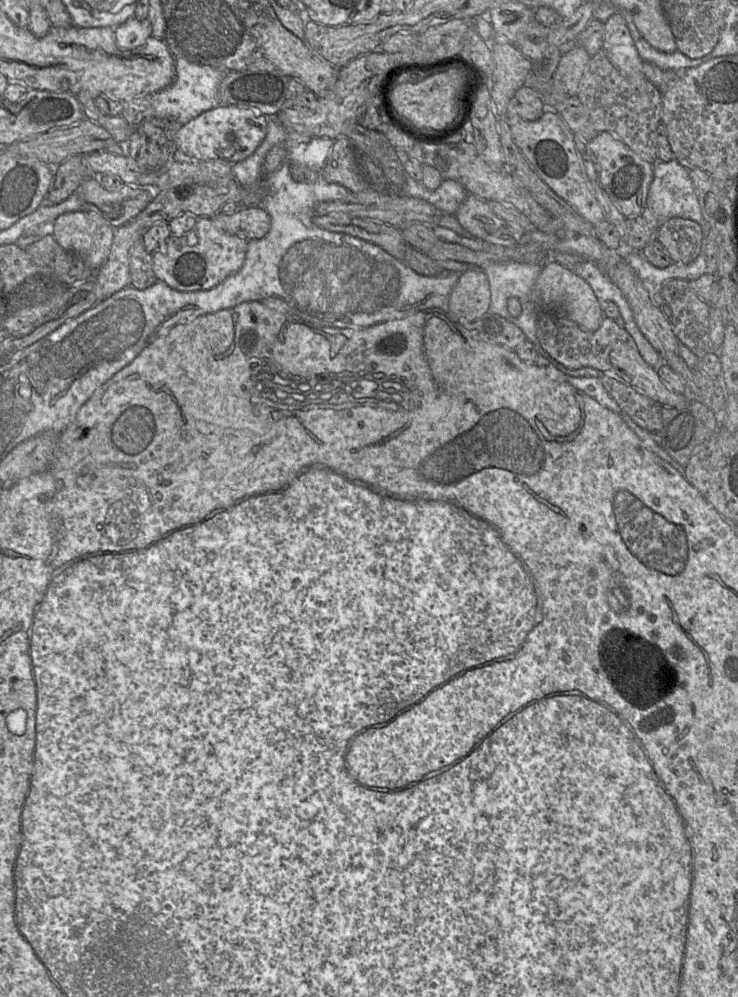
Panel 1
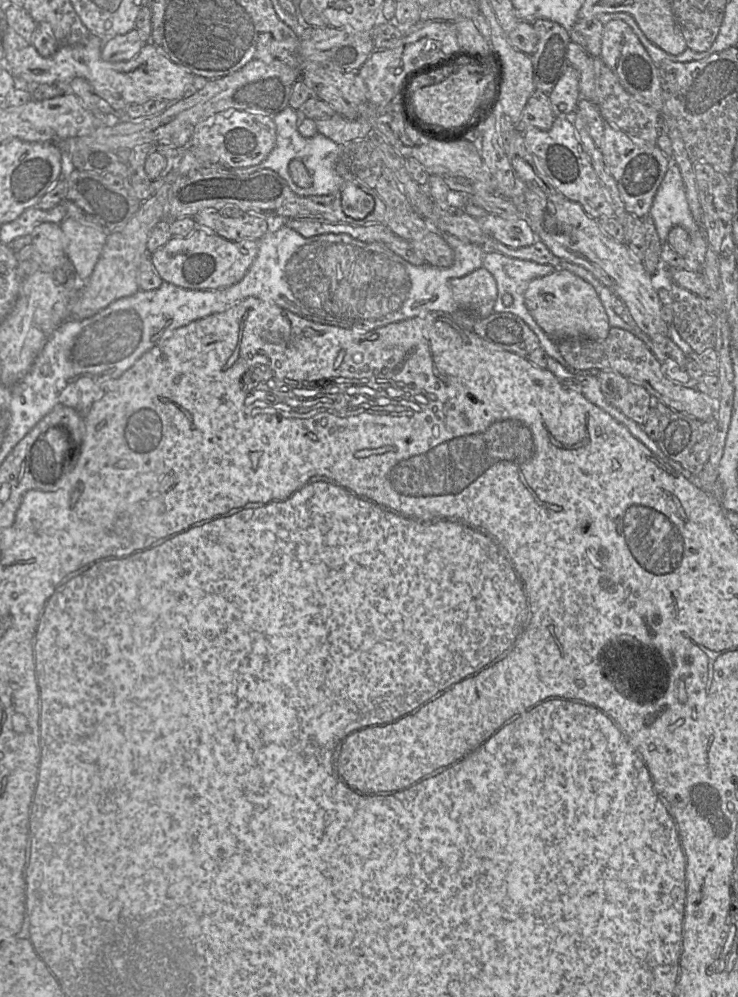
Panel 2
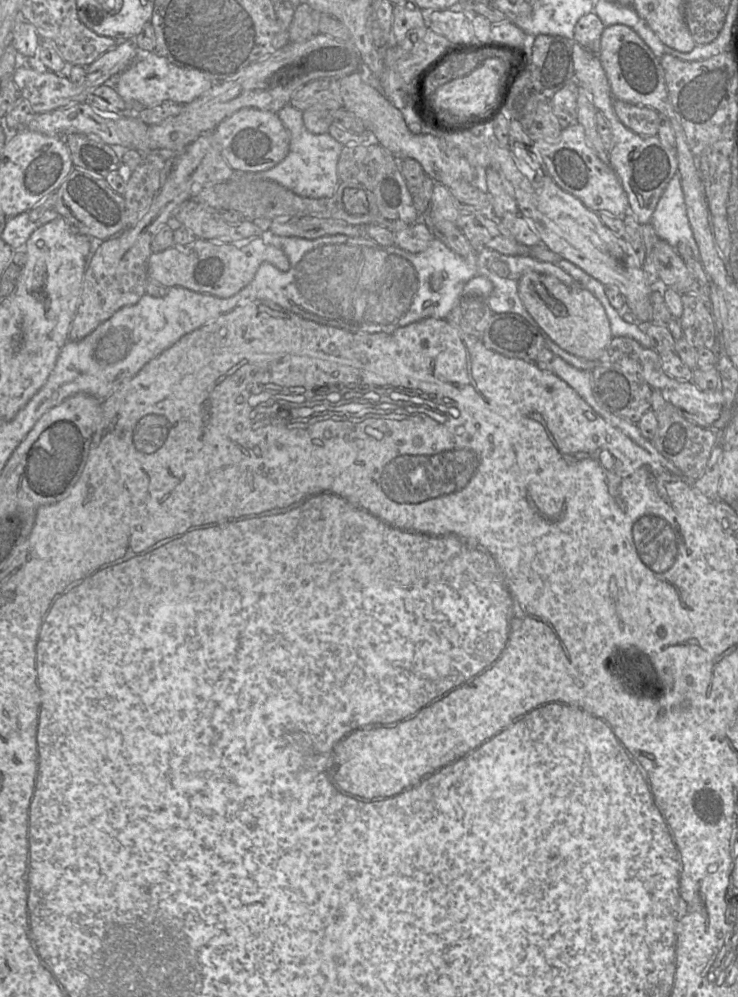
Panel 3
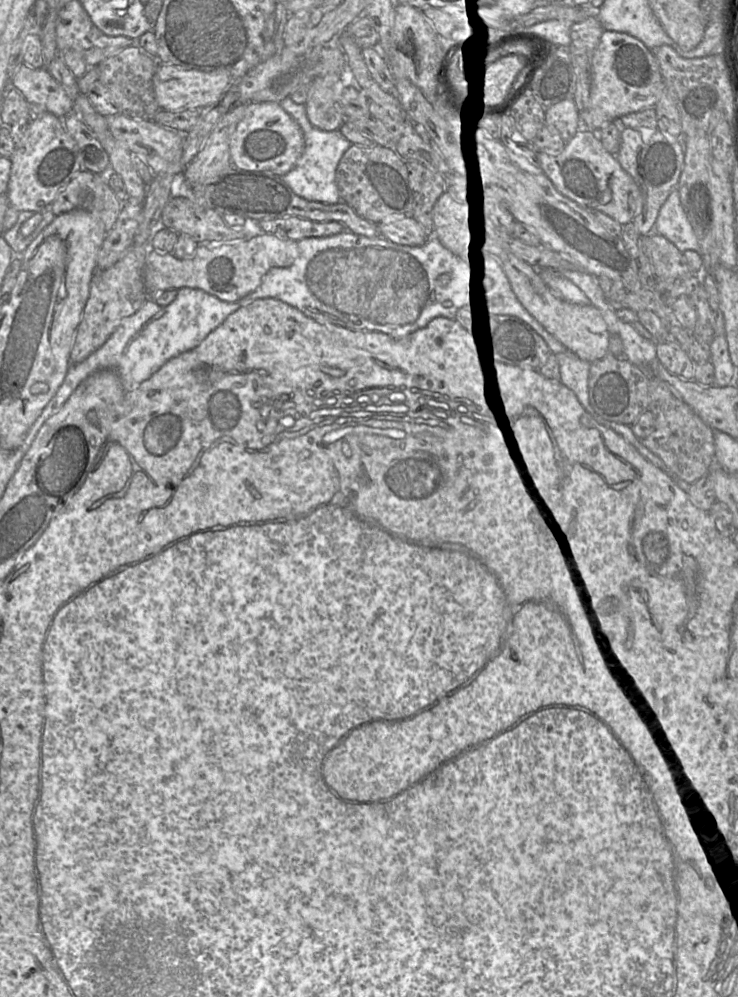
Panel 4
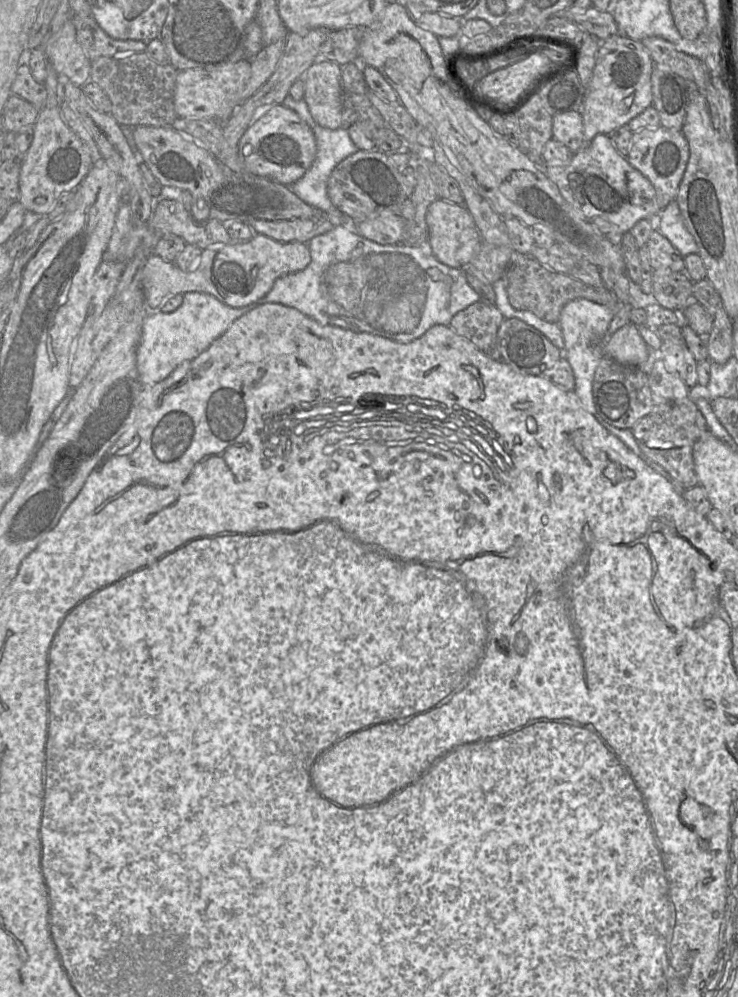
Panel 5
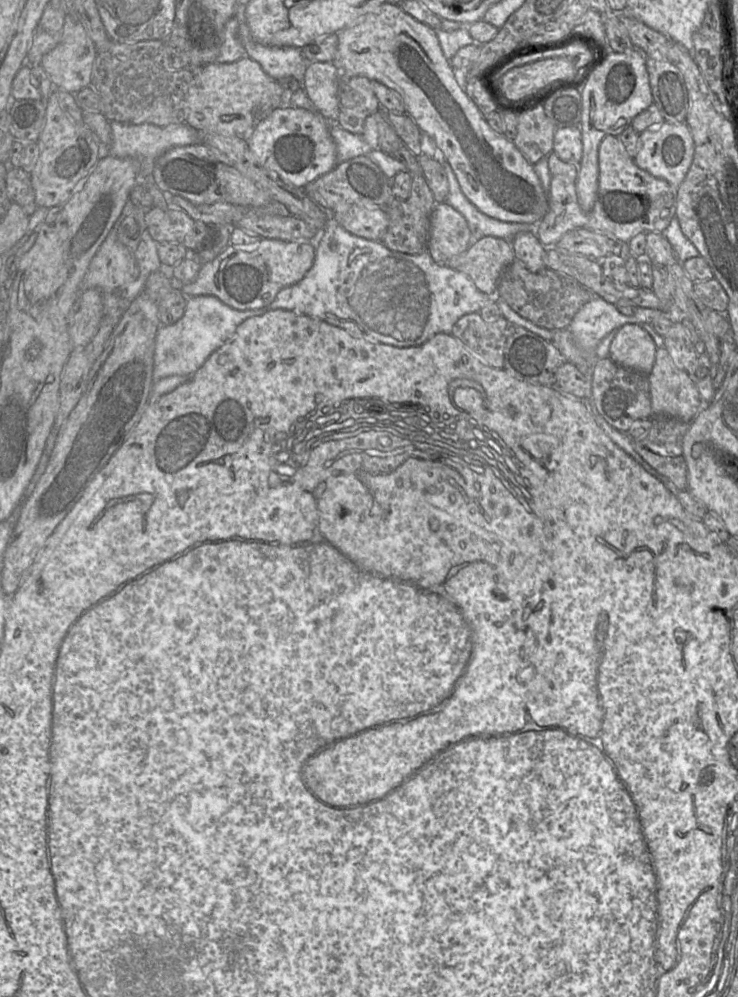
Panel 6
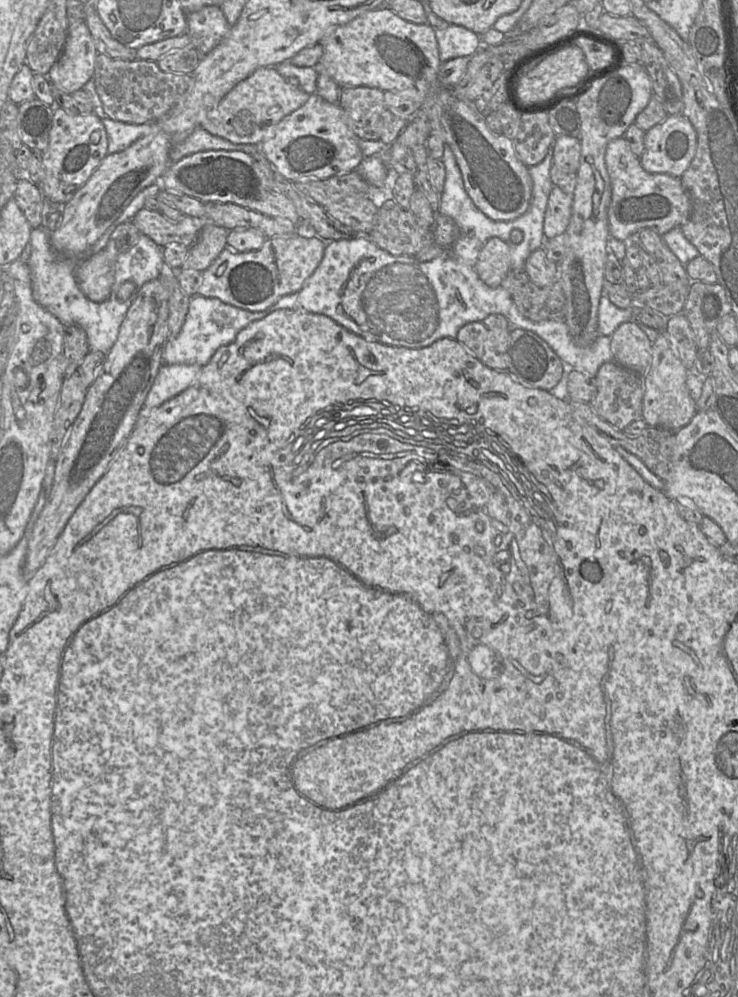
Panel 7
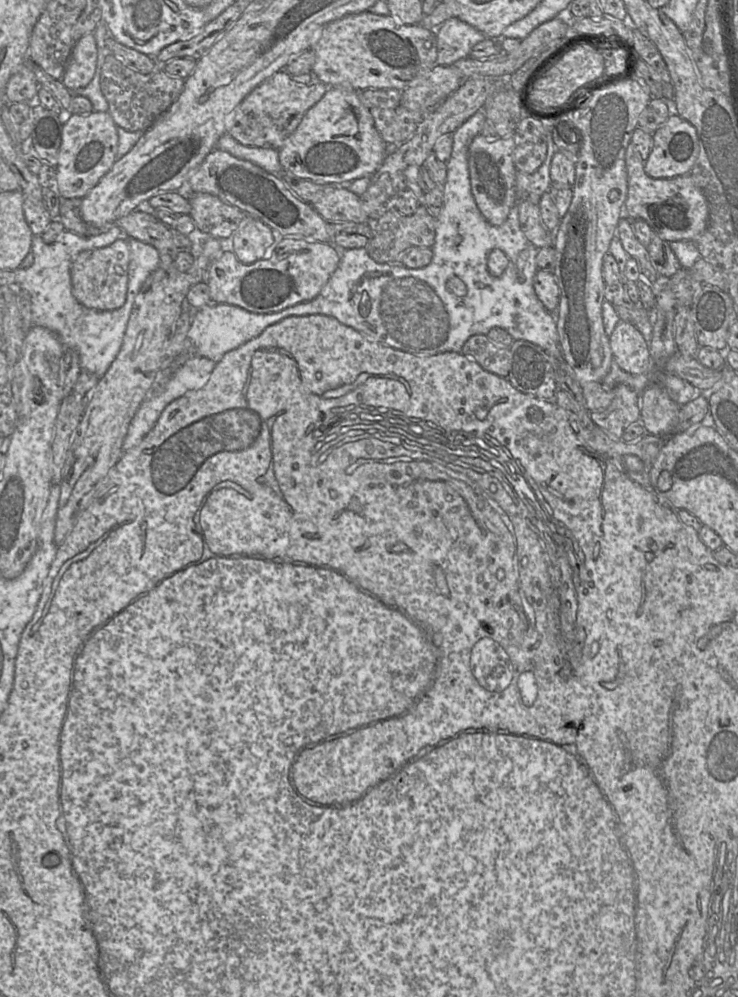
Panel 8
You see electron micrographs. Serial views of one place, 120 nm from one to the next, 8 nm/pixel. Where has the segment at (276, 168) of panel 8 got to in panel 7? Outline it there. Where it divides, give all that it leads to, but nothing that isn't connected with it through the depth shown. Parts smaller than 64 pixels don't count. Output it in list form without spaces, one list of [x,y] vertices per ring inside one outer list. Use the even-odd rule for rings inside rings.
[[[198,127],[183,142],[171,149],[170,160],[176,162],[187,155],[206,150],[238,150],[254,158],[258,149],[259,144],[233,144],[225,138],[215,136]]]

